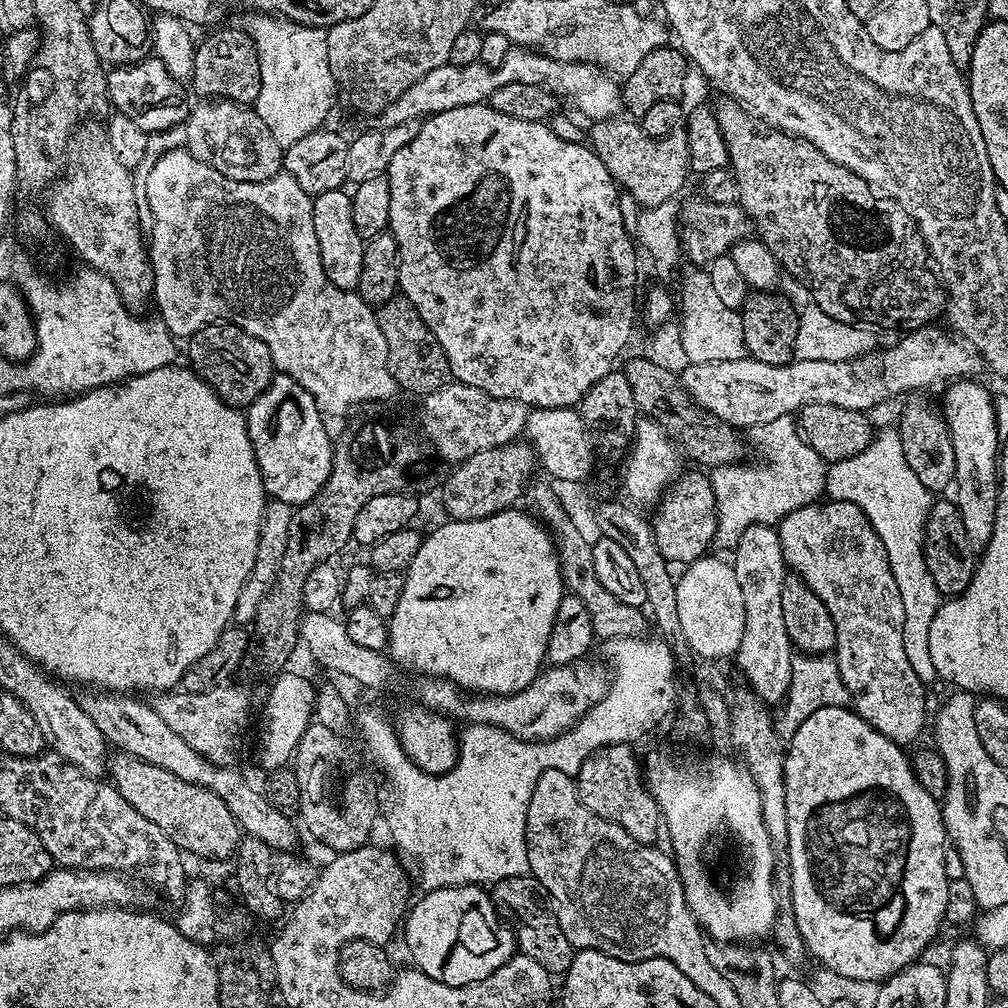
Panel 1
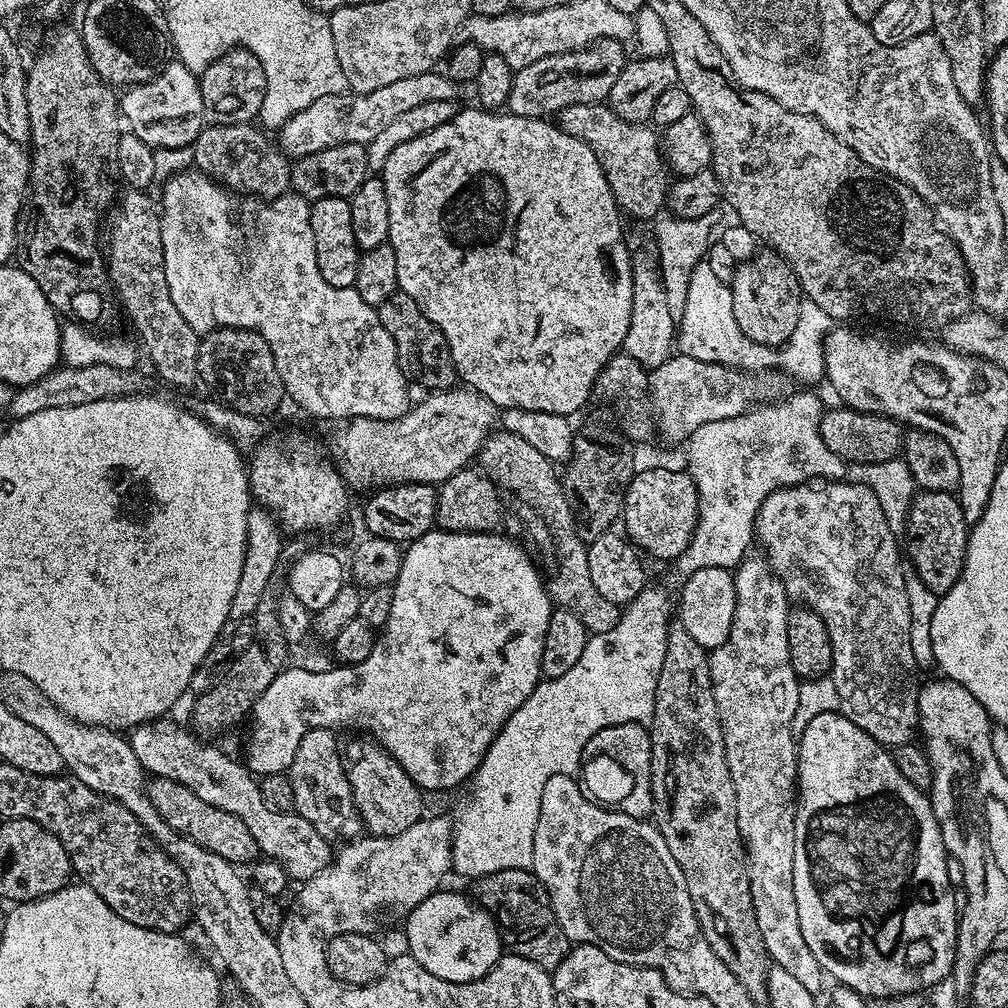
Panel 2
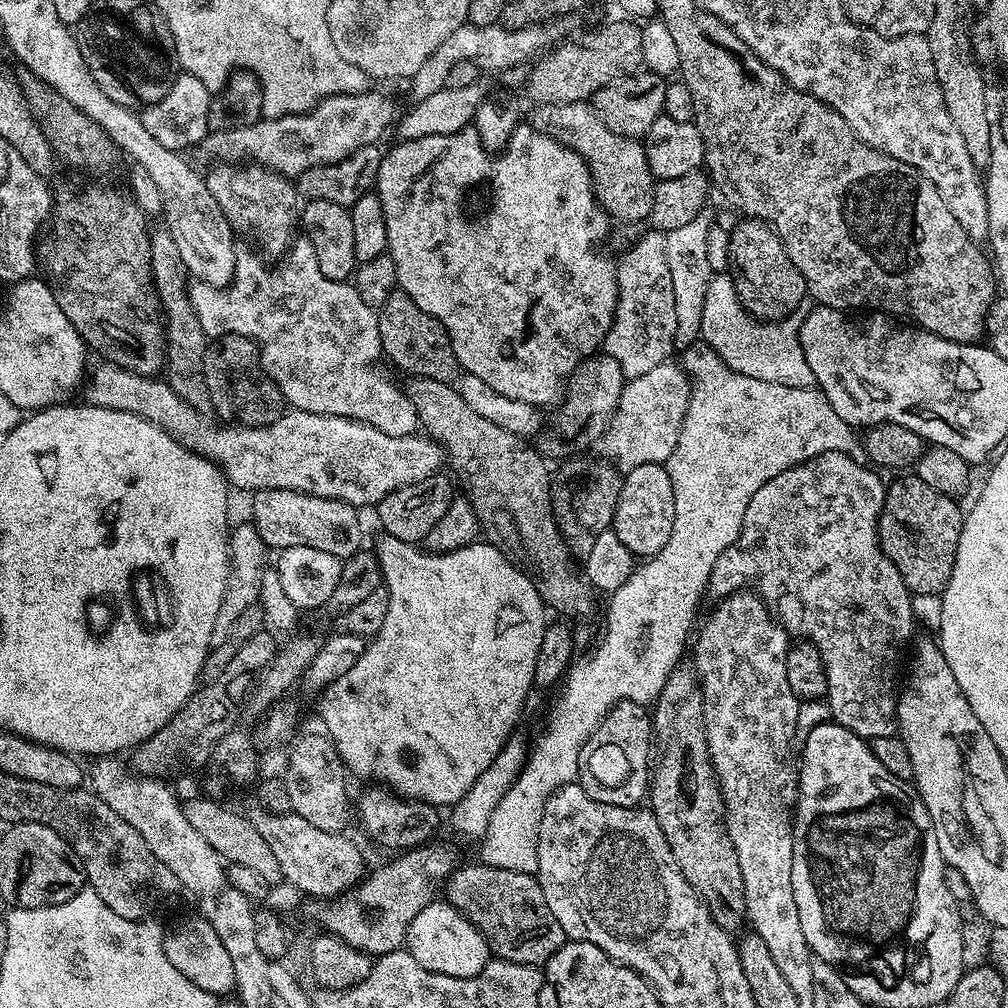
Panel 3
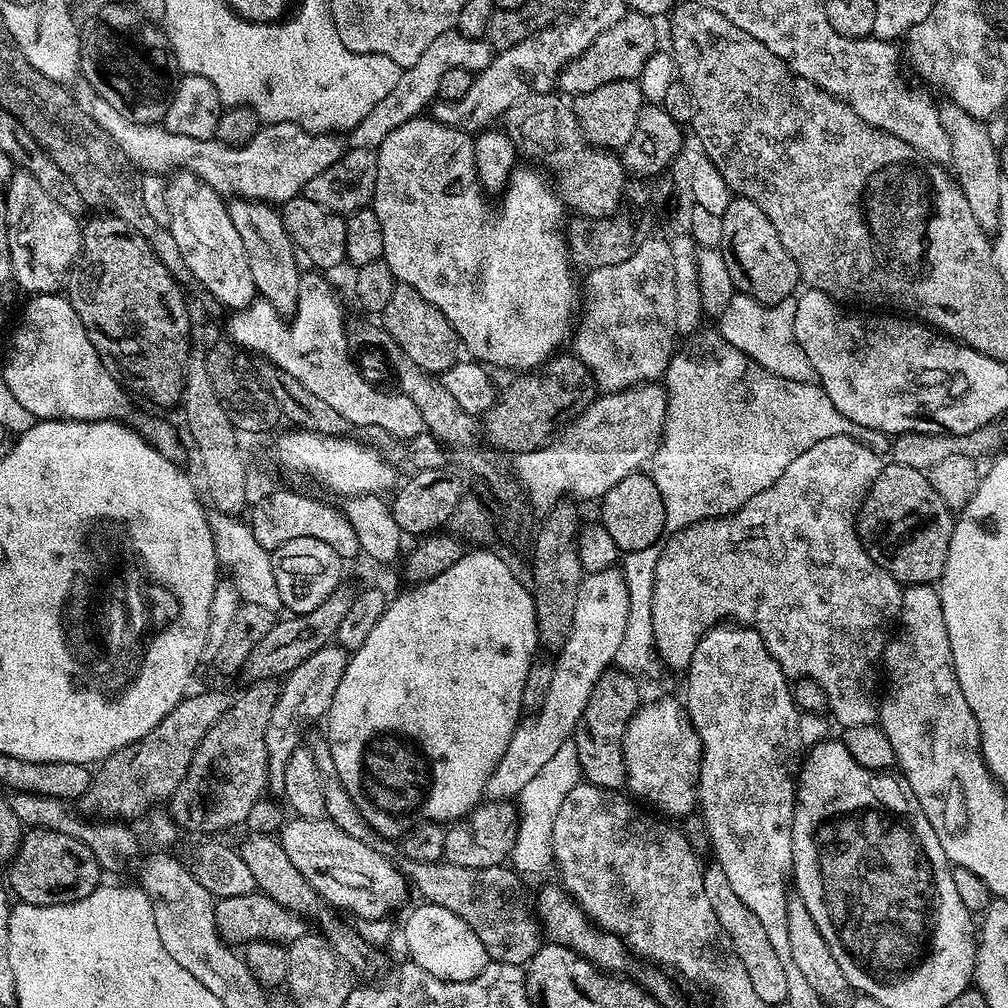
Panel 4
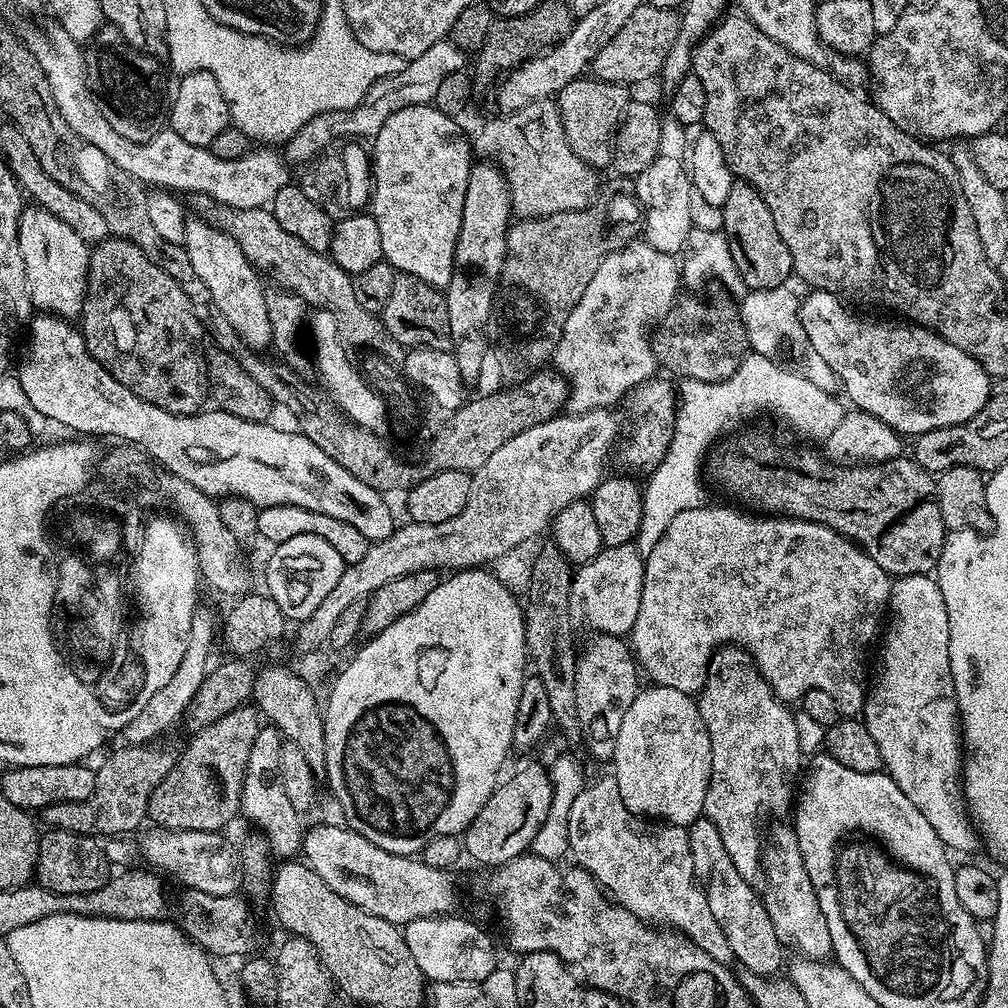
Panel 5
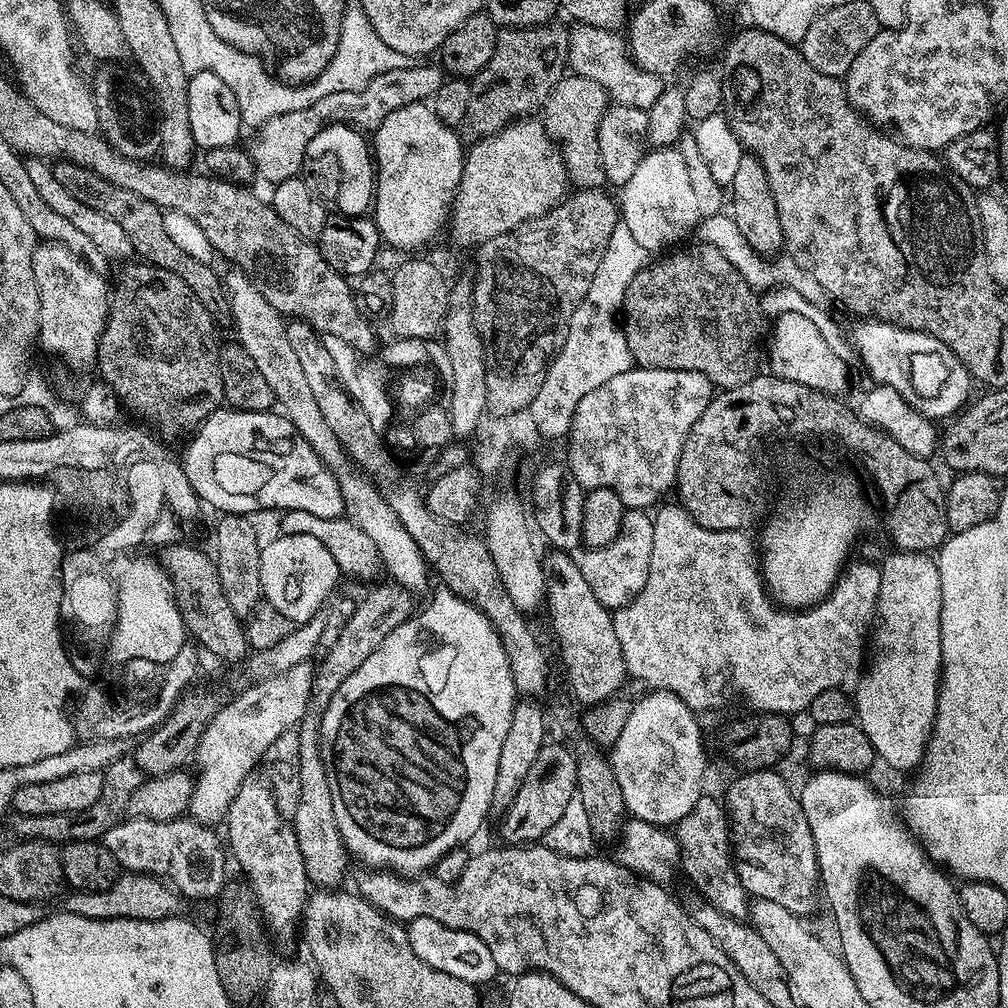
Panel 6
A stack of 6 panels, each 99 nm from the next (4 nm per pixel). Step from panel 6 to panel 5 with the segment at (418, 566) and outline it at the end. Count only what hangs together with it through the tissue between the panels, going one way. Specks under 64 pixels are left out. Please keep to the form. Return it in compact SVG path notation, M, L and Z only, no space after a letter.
M199 218L186 219L186 234L184 235L184 249L194 265L194 274L206 282L210 290L210 298L214 298L214 306L226 314L226 322L238 330L238 334L251 348L264 350L273 343L272 323L270 314L266 312L265 285L259 272L242 254L242 246L230 238L221 228L215 228L207 220Z

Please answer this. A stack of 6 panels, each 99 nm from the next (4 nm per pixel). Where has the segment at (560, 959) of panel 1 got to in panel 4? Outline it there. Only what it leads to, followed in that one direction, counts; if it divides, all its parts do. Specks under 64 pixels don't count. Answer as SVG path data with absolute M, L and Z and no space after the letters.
M323 735L316 736L309 741L308 747L314 754L314 762L317 763L319 778L322 781L325 817L332 824L391 861L406 877L415 895L416 892L420 895L421 901L434 906L446 906L450 914L458 914L458 918L462 918L462 922L466 922L466 926L470 926L470 930L478 934L478 942L486 946L489 961L524 966L534 958L542 943L542 929L534 911L533 901L530 899L530 892L528 896L523 882L520 881L523 880L521 873L504 864L475 868L474 866L454 866L444 860L414 862L407 859L391 837L378 834L362 818L361 811L354 805L354 800L342 785L338 768L334 765L333 750L327 739Z

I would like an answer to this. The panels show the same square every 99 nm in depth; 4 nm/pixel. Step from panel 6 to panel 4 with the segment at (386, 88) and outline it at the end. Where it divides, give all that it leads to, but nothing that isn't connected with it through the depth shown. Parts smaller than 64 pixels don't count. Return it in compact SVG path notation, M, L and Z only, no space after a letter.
M455 30L438 34L438 38L434 38L434 42L426 46L418 62L414 62L412 68L401 71L394 90L390 90L390 94L386 94L386 98L382 98L382 102L378 102L378 106L374 106L374 110L370 110L370 114L366 114L366 118L362 118L362 122L351 129L351 147L373 150L379 148L390 130L396 130L398 126L402 126L402 122L410 122L415 116L421 115L437 99L438 86L448 71L461 68L470 70L473 74L481 72L486 70L486 66L490 66L493 55L494 49L487 39L466 38Z

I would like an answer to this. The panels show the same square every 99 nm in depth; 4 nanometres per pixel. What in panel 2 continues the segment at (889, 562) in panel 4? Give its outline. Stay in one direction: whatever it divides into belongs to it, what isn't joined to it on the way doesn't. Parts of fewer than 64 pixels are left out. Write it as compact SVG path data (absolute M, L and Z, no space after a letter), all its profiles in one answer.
M917 491L912 507L908 510L906 532L913 540L906 548L906 556L912 559L914 574L937 598L944 596L958 582L964 569L964 552L968 548L970 525L964 520L959 500L951 492Z

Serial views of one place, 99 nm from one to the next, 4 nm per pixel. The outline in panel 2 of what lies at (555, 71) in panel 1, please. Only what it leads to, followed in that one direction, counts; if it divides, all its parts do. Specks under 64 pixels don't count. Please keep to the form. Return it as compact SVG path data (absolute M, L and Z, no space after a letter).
M440 70L414 74L410 78L398 78L382 90L363 94L341 94L318 98L306 110L294 114L278 130L281 152L289 158L316 154L328 147L342 146L343 143L360 143L367 146L390 122L396 121L403 113L422 102L446 102L456 100L458 85Z

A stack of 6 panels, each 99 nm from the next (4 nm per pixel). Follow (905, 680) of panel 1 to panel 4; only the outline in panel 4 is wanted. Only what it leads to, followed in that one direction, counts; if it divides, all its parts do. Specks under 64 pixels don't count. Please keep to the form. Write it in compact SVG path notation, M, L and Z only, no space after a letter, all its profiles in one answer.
M850 435L850 436L839 436L839 437L838 437L838 438L822 438L822 442L814 442L814 446L810 446L810 450L806 450L806 454L798 454L798 458L794 458L794 462L790 462L790 466L786 466L786 470L785 470L785 471L784 471L784 473L783 473L783 474L782 474L782 478L778 478L778 482L774 482L774 486L770 486L770 487L769 487L769 488L767 488L767 489L766 489L766 490L762 490L762 494L754 494L754 498L750 498L750 502L746 502L746 503L745 503L745 504L743 504L743 505L742 505L742 507L740 507L740 509L738 509L738 510L737 510L737 511L736 511L736 512L733 512L733 513L732 513L732 515L730 515L730 516L722 516L722 517L720 517L720 519L719 519L719 520L703 520L703 521L702 521L702 522L698 522L698 523L697 523L697 524L691 524L691 525L690 525L690 526L689 526L689 528L684 528L684 529L683 529L683 530L682 530L682 531L681 531L681 532L677 532L677 533L675 533L675 535L673 535L673 536L672 536L672 537L671 537L671 539L672 539L672 541L670 541L670 542L669 542L669 544L668 544L668 545L666 545L666 546L665 546L665 545L663 545L663 548L662 548L662 551L661 551L661 554L660 554L660 558L659 558L659 560L658 560L658 566L657 566L657 567L656 567L656 569L655 569L655 570L654 570L654 574L653 574L653 575L652 575L652 625L653 625L653 626L654 626L654 642L655 642L655 643L656 643L656 654L657 654L657 657L658 657L658 660L659 660L659 663L660 663L660 664L661 664L661 665L663 665L663 667L664 667L664 664L665 664L665 666L666 666L666 667L668 667L668 668L680 668L680 670L686 670L686 669L688 669L688 667L689 667L689 666L690 666L690 662L691 662L691 661L692 661L692 659L693 659L693 658L694 658L694 650L695 650L695 649L696 649L696 647L697 647L697 646L698 646L698 642L699 642L699 641L700 641L700 639L702 639L702 637L704 637L704 636L705 636L705 635L706 635L706 634L707 634L707 632L708 632L708 629L709 629L709 628L715 628L715 627L716 627L716 625L717 625L717 624L723 624L723 623L725 623L725 622L728 622L728 621L731 621L731 620L733 620L733 621L735 621L735 623L737 623L737 624L739 624L739 625L741 625L741 626L743 626L743 627L746 627L746 628L753 628L753 629L754 629L754 630L755 630L755 631L756 631L756 633L758 633L758 634L759 634L759 635L760 635L760 636L761 636L761 637L762 637L762 638L763 638L763 640L764 640L764 645L765 645L765 646L766 646L766 650L770 650L770 654L771 654L771 655L772 655L772 656L773 656L773 657L774 657L774 658L775 658L775 659L776 659L776 661L777 661L777 662L778 662L778 666L779 666L779 667L780 667L780 668L781 668L781 669L782 669L782 670L783 670L783 671L784 671L784 674L785 674L785 676L787 676L787 677L789 677L789 678L803 678L803 679L806 679L806 680L816 680L816 681L817 681L817 682L818 682L818 686L822 686L822 690L826 690L826 694L827 694L827 695L828 695L828 712L829 712L829 713L830 713L830 716L831 716L831 719L832 719L832 720L833 720L833 721L835 721L835 723L836 723L836 720L837 720L837 722L838 722L838 723L840 723L840 725L839 725L839 727L840 727L840 728L841 728L841 729L845 729L845 728L849 728L849 727L850 727L850 726L866 726L866 725L867 725L867 724L876 724L876 723L877 723L877 720L878 720L878 688L877 688L877 692L876 692L876 679L878 679L878 678L879 678L879 676L880 676L880 679L881 679L881 676L882 676L882 657L883 657L883 655L884 655L884 649L885 649L885 648L887 648L887 646L888 646L888 641L889 641L889 639L890 639L890 637L891 637L891 636L892 636L892 635L893 635L893 632L894 632L894 625L895 625L895 624L896 624L896 623L897 623L897 620L898 620L898 617L899 617L899 615L900 615L900 607L901 607L901 606L902 606L902 598L903 598L903 597L904 597L904 593L903 593L903 591L902 591L902 586L901 586L901 585L900 585L900 584L899 584L899 583L898 583L898 581L896 581L896 579L895 579L895 578L893 578L893 576L892 576L892 575L890 575L890 574L889 574L889 572L887 572L887 571L886 571L886 570L882 570L882 566L878 566L878 562L874 562L874 558L870 558L870 554L869 554L869 553L868 553L868 552L867 552L867 551L866 551L866 549L865 549L865 548L864 548L864 543L863 543L863 542L862 542L862 541L861 541L861 540L860 540L860 533L859 533L859 532L857 532L857 530L856 530L856 518L857 518L857 515L858 515L858 513L859 513L859 510L860 510L860 503L862 503L862 501L864 501L864 499L865 499L865 498L866 498L866 494L867 494L867 493L868 493L868 491L869 491L869 490L870 490L870 486L874 486L874 482L875 482L875 481L876 481L876 479L878 479L878 478L879 478L879 477L880 477L880 476L881 476L881 475L882 475L882 474L883 474L883 473L884 473L884 470L885 470L885 467L886 467L886 464L885 464L885 461L883 461L883 462L882 462L882 461L880 461L880 455L881 455L881 453L880 453L880 452L879 452L879 451L877 451L877 449L875 449L875 448L873 448L873 447L872 447L872 445L871 445L871 444L864 444L864 443L862 443L862 441L860 441L860 439L858 439L858 438L857 438L857 437L855 437L855 436L853 436L853 435Z

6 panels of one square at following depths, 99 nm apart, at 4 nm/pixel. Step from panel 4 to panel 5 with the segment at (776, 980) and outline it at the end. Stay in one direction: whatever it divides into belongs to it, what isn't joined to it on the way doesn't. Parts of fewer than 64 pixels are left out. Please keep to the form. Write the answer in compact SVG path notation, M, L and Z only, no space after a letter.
M699 818L687 830L696 881L706 894L706 903L710 905L718 926L722 926L722 934L726 934L726 942L730 942L735 963L740 963L739 967L746 972L776 976L779 968L781 971L785 967L786 948L778 938L778 930L774 930L774 922L770 922L770 914L766 914L761 893L747 884L735 869L734 862L730 862L730 854L726 854L722 834L718 834L718 826L714 826L714 822Z

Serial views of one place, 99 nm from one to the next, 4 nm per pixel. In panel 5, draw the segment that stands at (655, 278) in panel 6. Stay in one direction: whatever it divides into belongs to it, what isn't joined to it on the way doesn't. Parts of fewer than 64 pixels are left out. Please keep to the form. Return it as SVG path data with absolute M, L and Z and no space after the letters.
M677 299L659 331L652 336L659 367L684 380L722 382L742 366L750 351L740 309L728 300L712 300L707 304L704 300Z

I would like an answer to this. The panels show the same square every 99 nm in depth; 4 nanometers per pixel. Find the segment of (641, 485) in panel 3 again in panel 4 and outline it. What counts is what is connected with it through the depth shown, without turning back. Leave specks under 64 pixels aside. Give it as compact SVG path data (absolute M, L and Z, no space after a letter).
M641 470L622 478L618 486L610 486L610 490L599 501L600 516L598 522L614 538L617 549L621 553L637 552L653 547L660 535L665 535L666 510L662 506L662 494L658 494L658 486L654 486L651 475Z

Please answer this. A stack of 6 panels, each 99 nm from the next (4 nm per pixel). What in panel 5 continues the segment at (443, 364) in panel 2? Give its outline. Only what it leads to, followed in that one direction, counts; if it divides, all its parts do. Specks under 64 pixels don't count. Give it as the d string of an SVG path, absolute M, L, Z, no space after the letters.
M397 272L390 299L382 313L386 330L405 349L429 348L430 350L449 351L452 347L450 334L450 310L446 310L446 298L441 289L422 282L405 272Z

